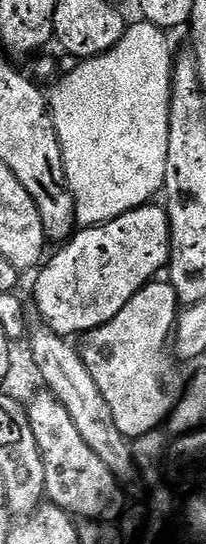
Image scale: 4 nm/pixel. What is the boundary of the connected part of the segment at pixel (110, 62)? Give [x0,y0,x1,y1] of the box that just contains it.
[47,18,175,226]

